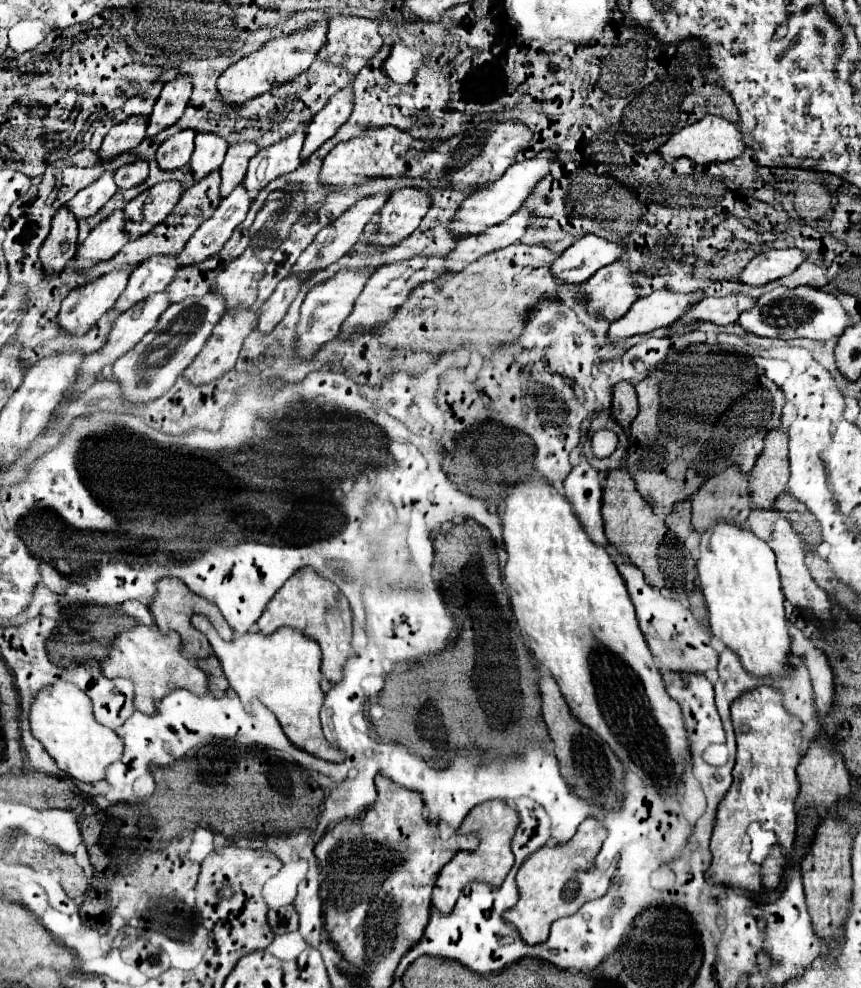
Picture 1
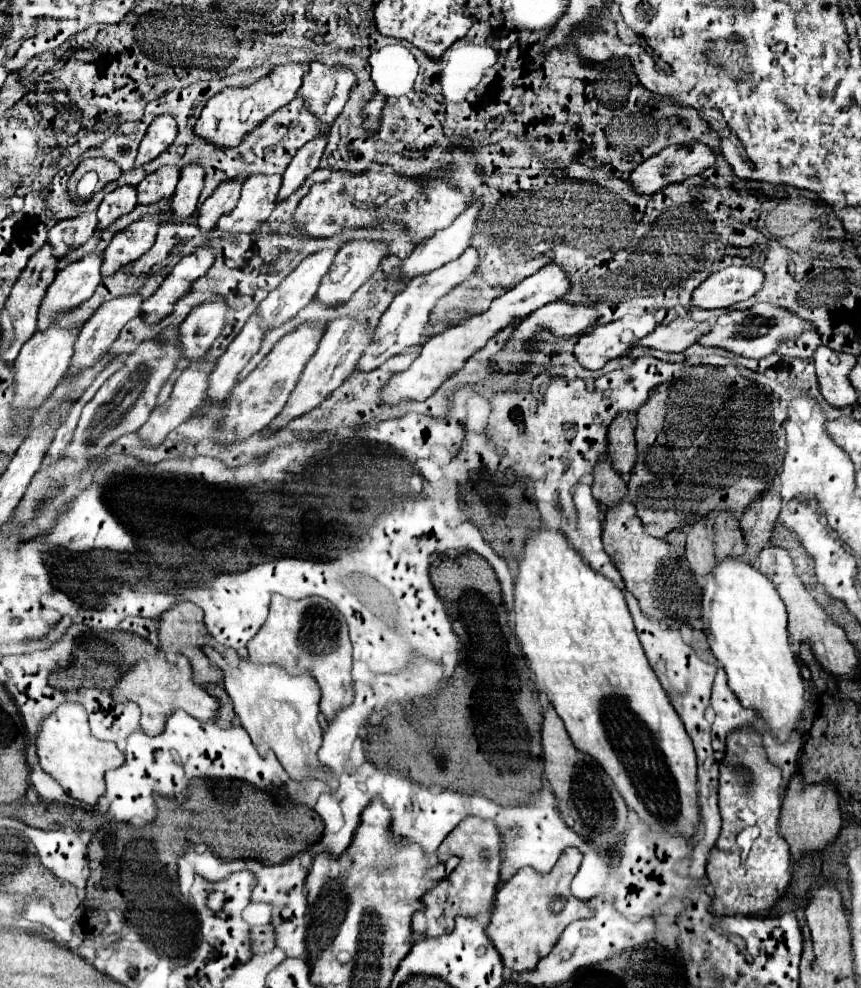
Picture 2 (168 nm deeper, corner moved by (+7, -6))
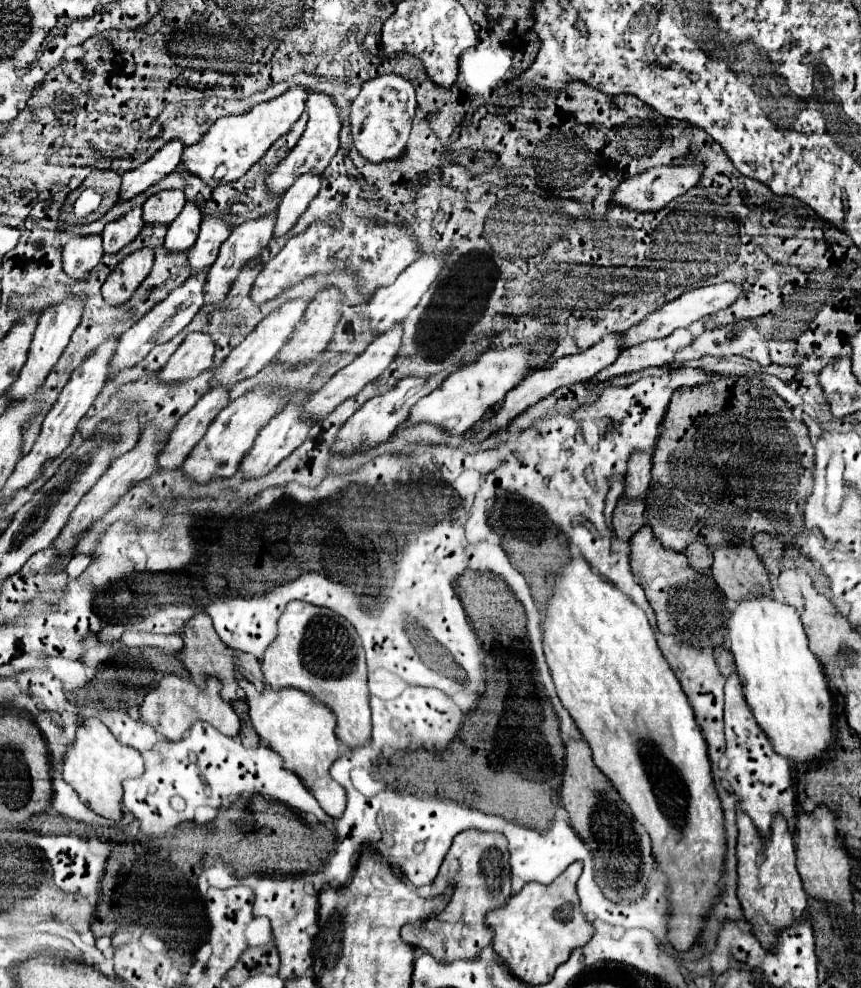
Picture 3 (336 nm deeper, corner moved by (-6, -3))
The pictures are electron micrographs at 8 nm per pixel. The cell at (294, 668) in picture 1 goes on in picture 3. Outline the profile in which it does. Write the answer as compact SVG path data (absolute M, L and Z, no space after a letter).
M242 675L236 679L246 693L250 719L256 733L268 743L270 749L274 749L284 759L284 767L288 767L304 781L304 785L310 789L310 793L314 793L314 797L320 801L322 809L330 817L334 819L342 817L346 807L346 791L328 773L332 763L344 751L342 743L336 739L336 733L334 733L334 727L336 727L334 713L322 703L310 701L310 697L298 689L280 689L280 691L264 689L262 693L258 693L256 687L248 683Z

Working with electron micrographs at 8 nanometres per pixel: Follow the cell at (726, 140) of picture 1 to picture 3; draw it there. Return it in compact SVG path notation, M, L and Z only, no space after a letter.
M700 165L648 169L646 173L642 173L638 177L630 177L630 179L622 181L616 187L614 195L610 197L610 205L622 205L624 209L634 209L638 213L650 213L650 211L664 209L672 199L676 199L678 195L684 195L688 189L692 189L698 183L700 173L702 173Z

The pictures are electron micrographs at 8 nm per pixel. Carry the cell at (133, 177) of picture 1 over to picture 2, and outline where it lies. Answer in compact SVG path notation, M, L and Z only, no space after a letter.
M119 186L117 190L105 194L99 210L97 210L97 218L99 218L99 228L111 226L119 216L131 212L137 204L137 188L135 186Z

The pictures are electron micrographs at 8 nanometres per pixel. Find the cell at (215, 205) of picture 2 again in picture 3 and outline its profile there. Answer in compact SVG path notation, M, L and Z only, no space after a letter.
M208 217L200 225L200 235L192 249L188 251L188 261L190 261L190 275L198 273L198 269L208 269L216 257L220 245L228 239L230 227L224 223L222 217Z

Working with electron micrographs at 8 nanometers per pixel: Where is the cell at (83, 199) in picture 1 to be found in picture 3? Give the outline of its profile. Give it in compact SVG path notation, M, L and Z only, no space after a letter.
M92 235L92 237L78 237L72 239L62 253L64 261L64 271L72 279L86 279L88 273L98 265L102 259L102 237Z

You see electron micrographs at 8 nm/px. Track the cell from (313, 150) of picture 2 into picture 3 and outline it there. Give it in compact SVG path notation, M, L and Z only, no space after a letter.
M306 173L298 177L298 181L282 195L282 201L276 207L276 225L274 225L274 237L286 235L300 215L308 209L310 201L316 197L320 189L320 175Z

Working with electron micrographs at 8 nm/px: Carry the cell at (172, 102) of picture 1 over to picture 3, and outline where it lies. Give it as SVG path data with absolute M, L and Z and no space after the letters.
M170 141L158 153L154 153L154 157L148 159L144 165L124 173L118 201L130 201L132 197L144 193L150 185L160 183L168 173L172 173L178 167L182 149L184 145L180 141Z

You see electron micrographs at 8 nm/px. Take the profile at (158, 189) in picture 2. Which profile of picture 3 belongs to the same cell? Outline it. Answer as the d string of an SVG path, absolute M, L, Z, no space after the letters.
M178 189L152 195L142 207L142 221L146 225L170 225L180 215L184 203L184 193Z

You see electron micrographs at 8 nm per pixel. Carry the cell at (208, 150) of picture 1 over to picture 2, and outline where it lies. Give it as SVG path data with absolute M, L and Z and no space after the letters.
M197 160L189 162L181 170L181 178L179 178L177 190L173 194L173 204L171 204L173 220L185 220L195 212L197 198L203 188L203 180L205 180L205 170L201 168Z

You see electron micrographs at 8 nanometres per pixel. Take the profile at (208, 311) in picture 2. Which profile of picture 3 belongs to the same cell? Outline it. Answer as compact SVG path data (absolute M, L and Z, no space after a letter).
M190 333L184 343L176 349L164 369L156 375L158 383L174 385L198 377L212 367L214 341L206 333Z

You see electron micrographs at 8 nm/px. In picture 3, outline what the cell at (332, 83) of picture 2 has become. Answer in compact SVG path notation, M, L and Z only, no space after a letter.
M310 93L308 101L306 101L306 111L310 115L308 125L304 135L300 137L298 145L290 151L290 157L286 157L282 163L276 165L274 171L270 171L270 175L266 177L266 189L270 195L282 195L286 193L286 189L290 189L290 185L304 173L314 173L314 175L322 175L324 169L328 167L328 163L332 161L332 157L338 151L338 133L342 129L340 117L338 117L338 107L332 101L332 97L324 95L324 93Z

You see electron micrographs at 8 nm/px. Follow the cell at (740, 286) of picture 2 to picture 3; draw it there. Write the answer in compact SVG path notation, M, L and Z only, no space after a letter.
M720 283L720 285L708 285L708 287L700 287L700 289L694 289L694 291L686 291L682 293L678 299L662 305L660 309L656 309L654 313L650 313L648 317L644 317L638 325L630 327L624 335L622 335L622 347L632 347L632 345L638 345L638 343L644 343L648 339L664 339L668 337L674 329L680 329L680 327L688 327L690 323L718 311L718 309L726 309L730 307L740 295L742 295L742 287L736 285L736 283Z

